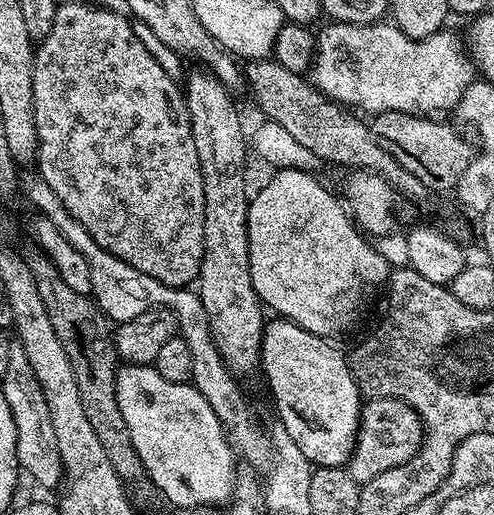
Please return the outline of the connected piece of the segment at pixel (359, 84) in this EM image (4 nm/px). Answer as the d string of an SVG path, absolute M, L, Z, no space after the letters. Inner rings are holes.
M384 20L374 22L371 26L333 21L329 21L327 25L316 34L316 56L310 78L316 89L345 107L355 108L357 111L397 110L407 114L432 116L437 113L435 110L451 111L455 108L468 85L477 77L478 71L465 43L463 46L459 36L451 34L448 28L443 28L426 39L411 39L395 24Z

